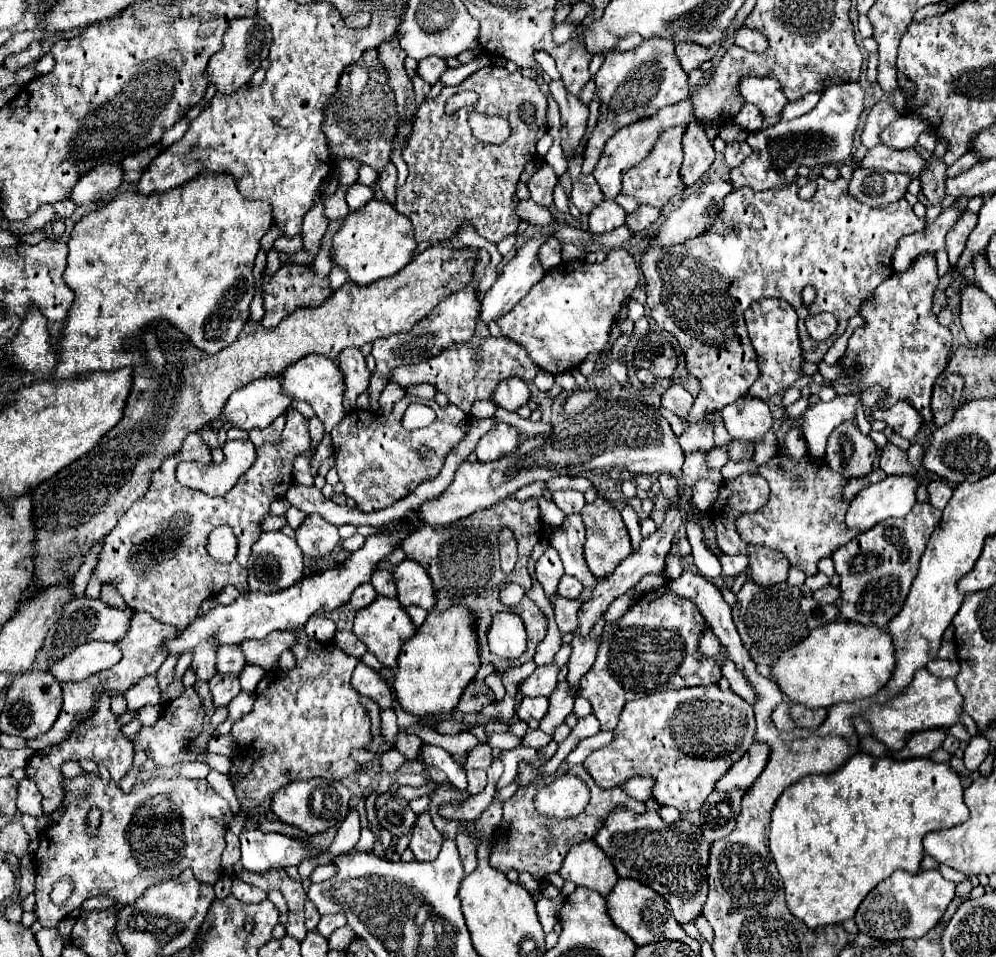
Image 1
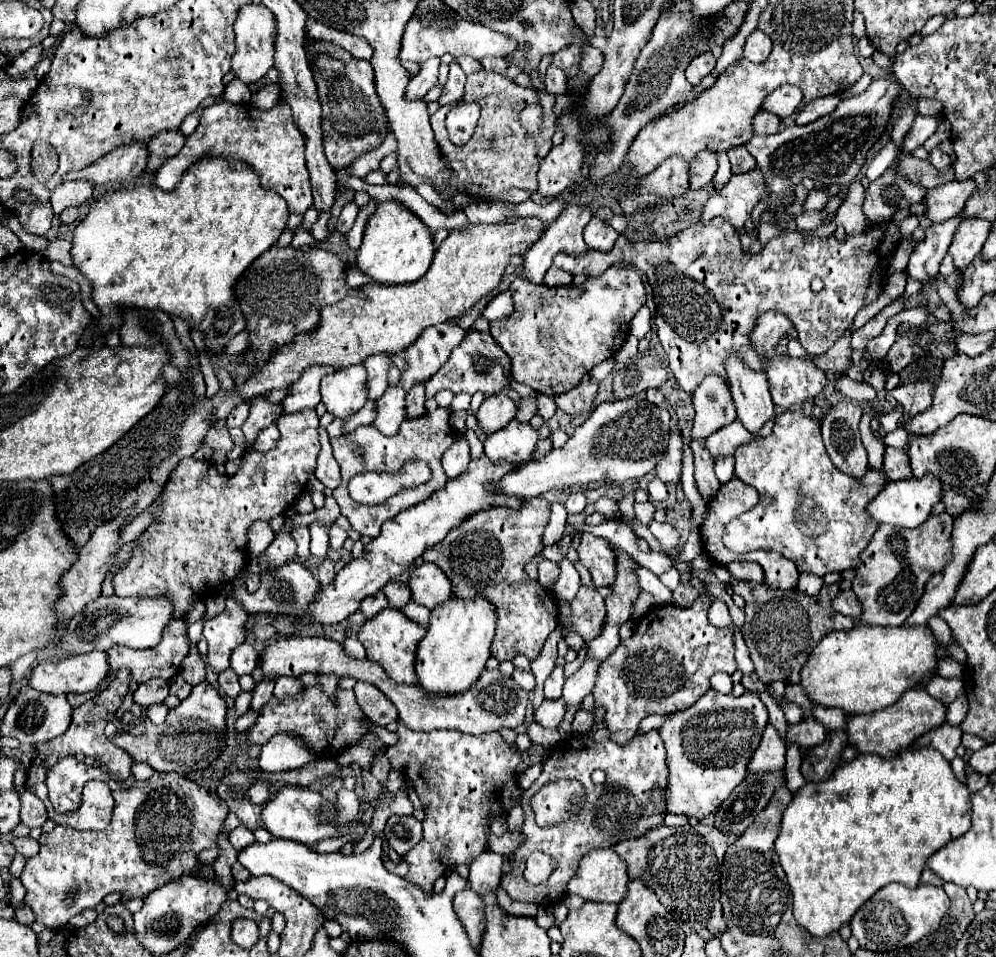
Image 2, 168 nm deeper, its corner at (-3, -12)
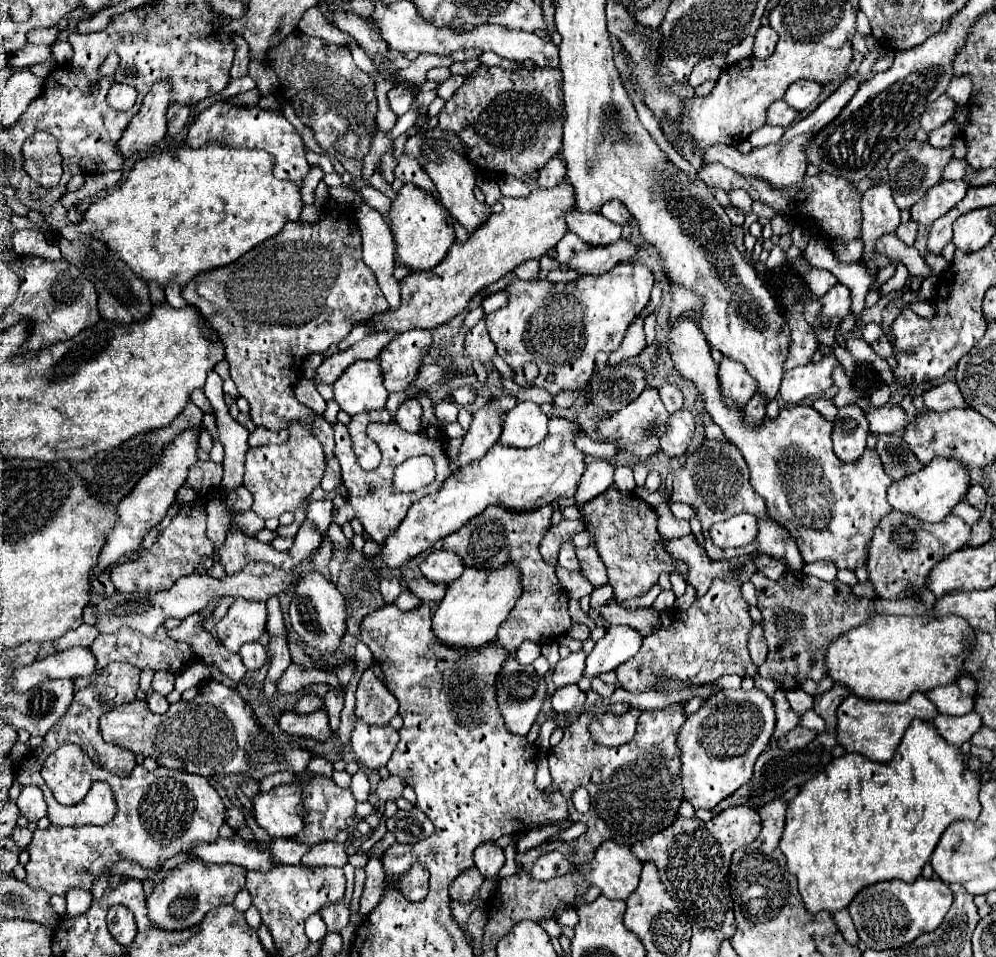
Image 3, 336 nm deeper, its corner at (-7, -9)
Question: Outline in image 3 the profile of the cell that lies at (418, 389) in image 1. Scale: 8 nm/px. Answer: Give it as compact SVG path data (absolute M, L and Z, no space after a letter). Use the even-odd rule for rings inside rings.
M460 387L460 389L454 389L450 393L450 397L458 403L458 405L468 405L468 403L474 403L474 387Z

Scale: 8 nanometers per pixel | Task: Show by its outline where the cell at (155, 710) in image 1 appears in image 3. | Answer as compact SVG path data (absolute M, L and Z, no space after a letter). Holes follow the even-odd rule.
M150 693L150 697L148 697L148 707L150 707L150 711L152 711L152 713L166 713L168 705L170 705L170 703L166 701L166 697L164 697L164 695Z

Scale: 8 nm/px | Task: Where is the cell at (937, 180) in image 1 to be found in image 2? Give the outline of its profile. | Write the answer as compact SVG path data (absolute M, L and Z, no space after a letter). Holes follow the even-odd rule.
M936 146L936 148L930 152L928 162L930 162L932 166L936 166L938 170L942 170L942 168L946 168L946 166L950 164L950 158L948 158L948 154L946 154L946 152L942 152L942 150Z

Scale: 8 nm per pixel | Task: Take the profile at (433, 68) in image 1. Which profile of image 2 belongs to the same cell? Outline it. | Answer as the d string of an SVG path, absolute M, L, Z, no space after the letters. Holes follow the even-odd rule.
M430 58L428 62L424 62L420 72L410 80L406 88L406 98L420 100L430 88L434 88L434 84L438 82L438 66L440 66L438 58Z

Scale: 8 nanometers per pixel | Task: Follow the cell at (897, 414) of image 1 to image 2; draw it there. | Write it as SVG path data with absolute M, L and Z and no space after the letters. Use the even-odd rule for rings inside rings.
M928 380L894 388L892 396L904 406L902 422L908 422L912 416L924 412L932 404L932 394L934 394L934 382Z

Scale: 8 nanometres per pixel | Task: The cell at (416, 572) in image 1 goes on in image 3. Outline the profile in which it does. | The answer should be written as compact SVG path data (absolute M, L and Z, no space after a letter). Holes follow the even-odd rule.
M438 549L438 551L432 551L420 563L420 571L430 583L450 585L454 579L458 579L462 575L464 567L462 567L462 563L458 563L458 555L454 555L452 551L446 551L446 549Z

